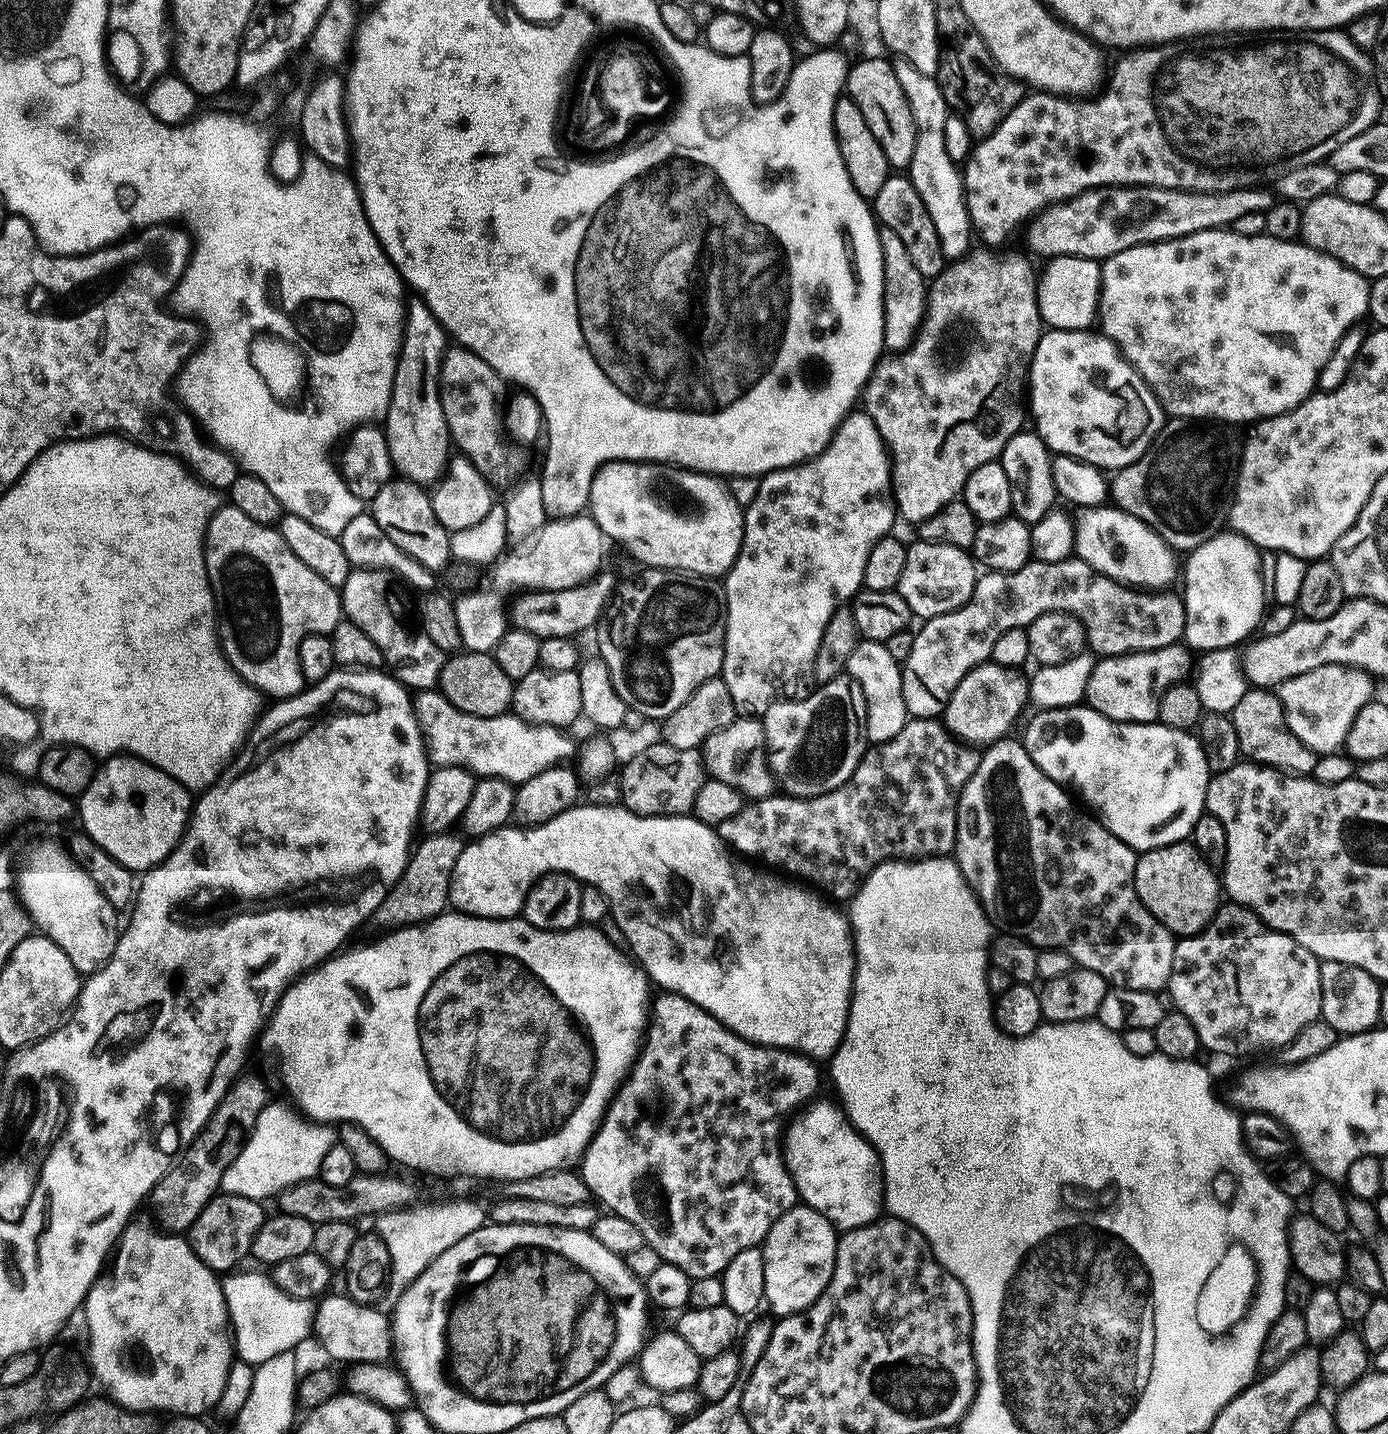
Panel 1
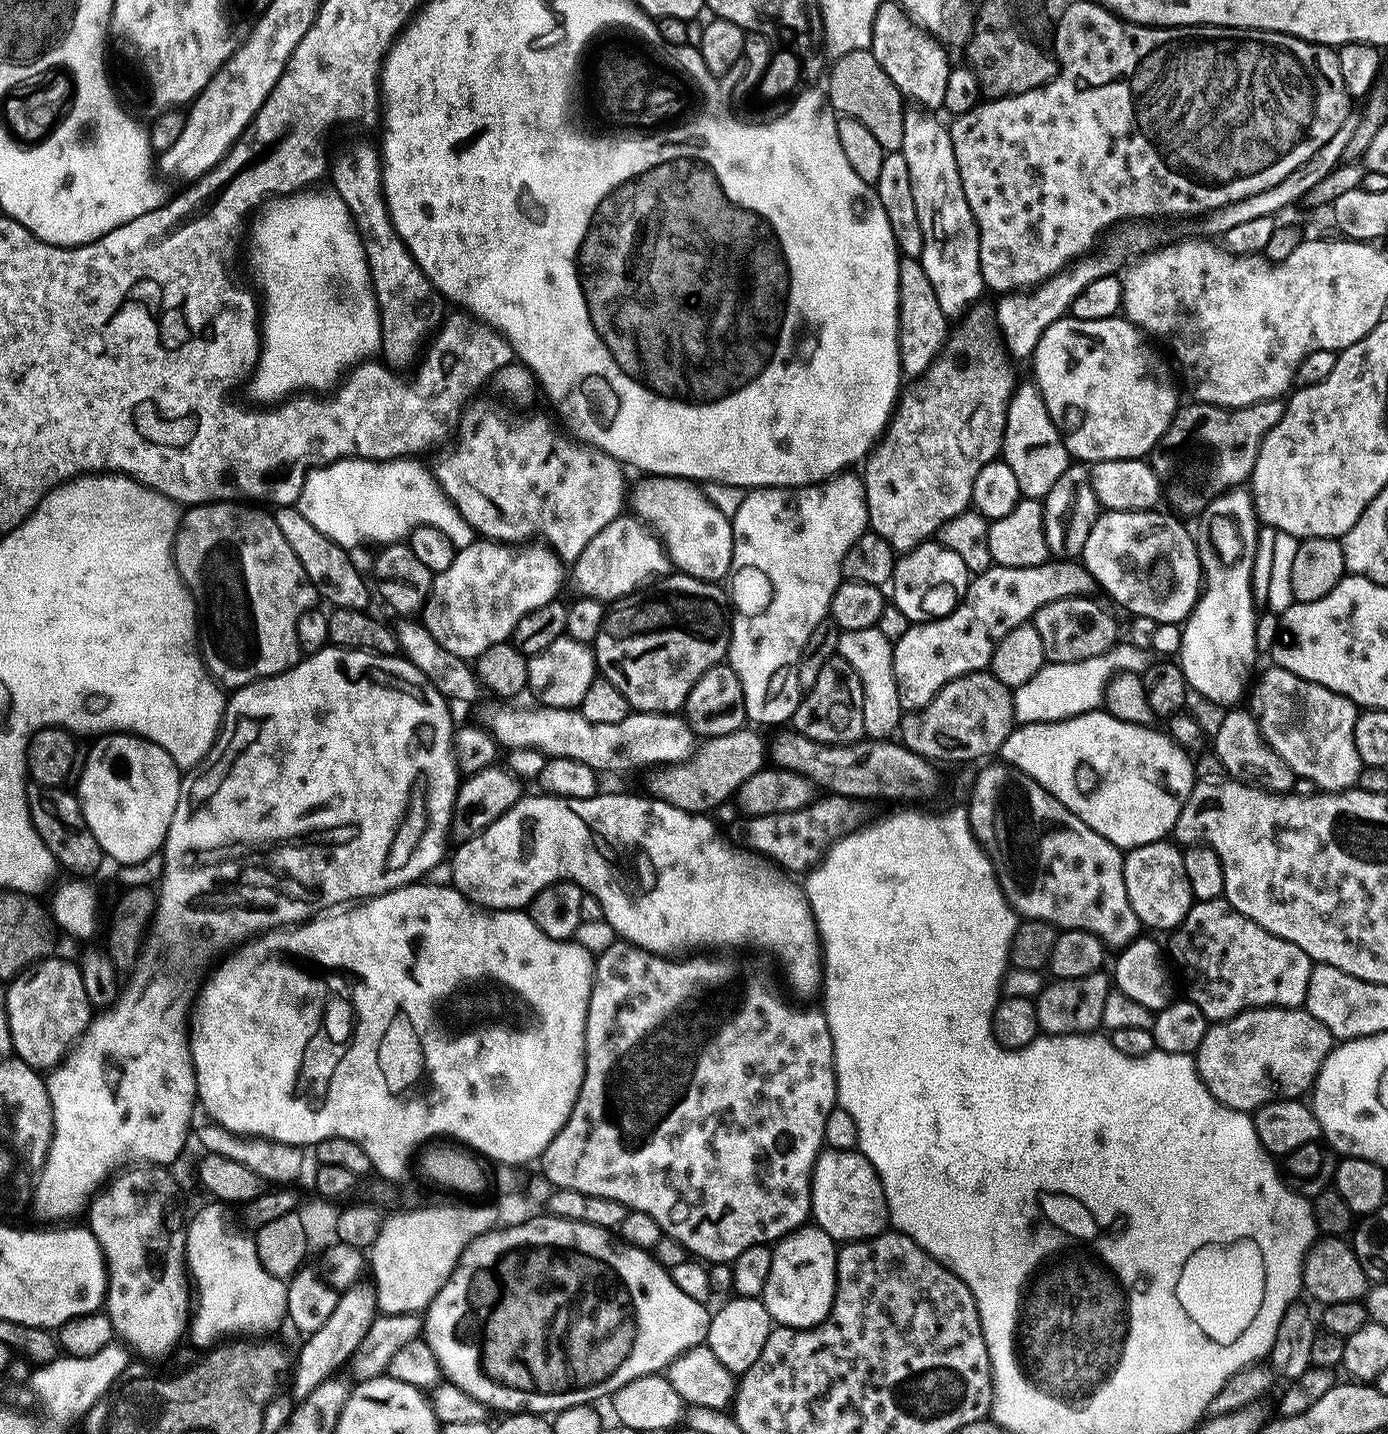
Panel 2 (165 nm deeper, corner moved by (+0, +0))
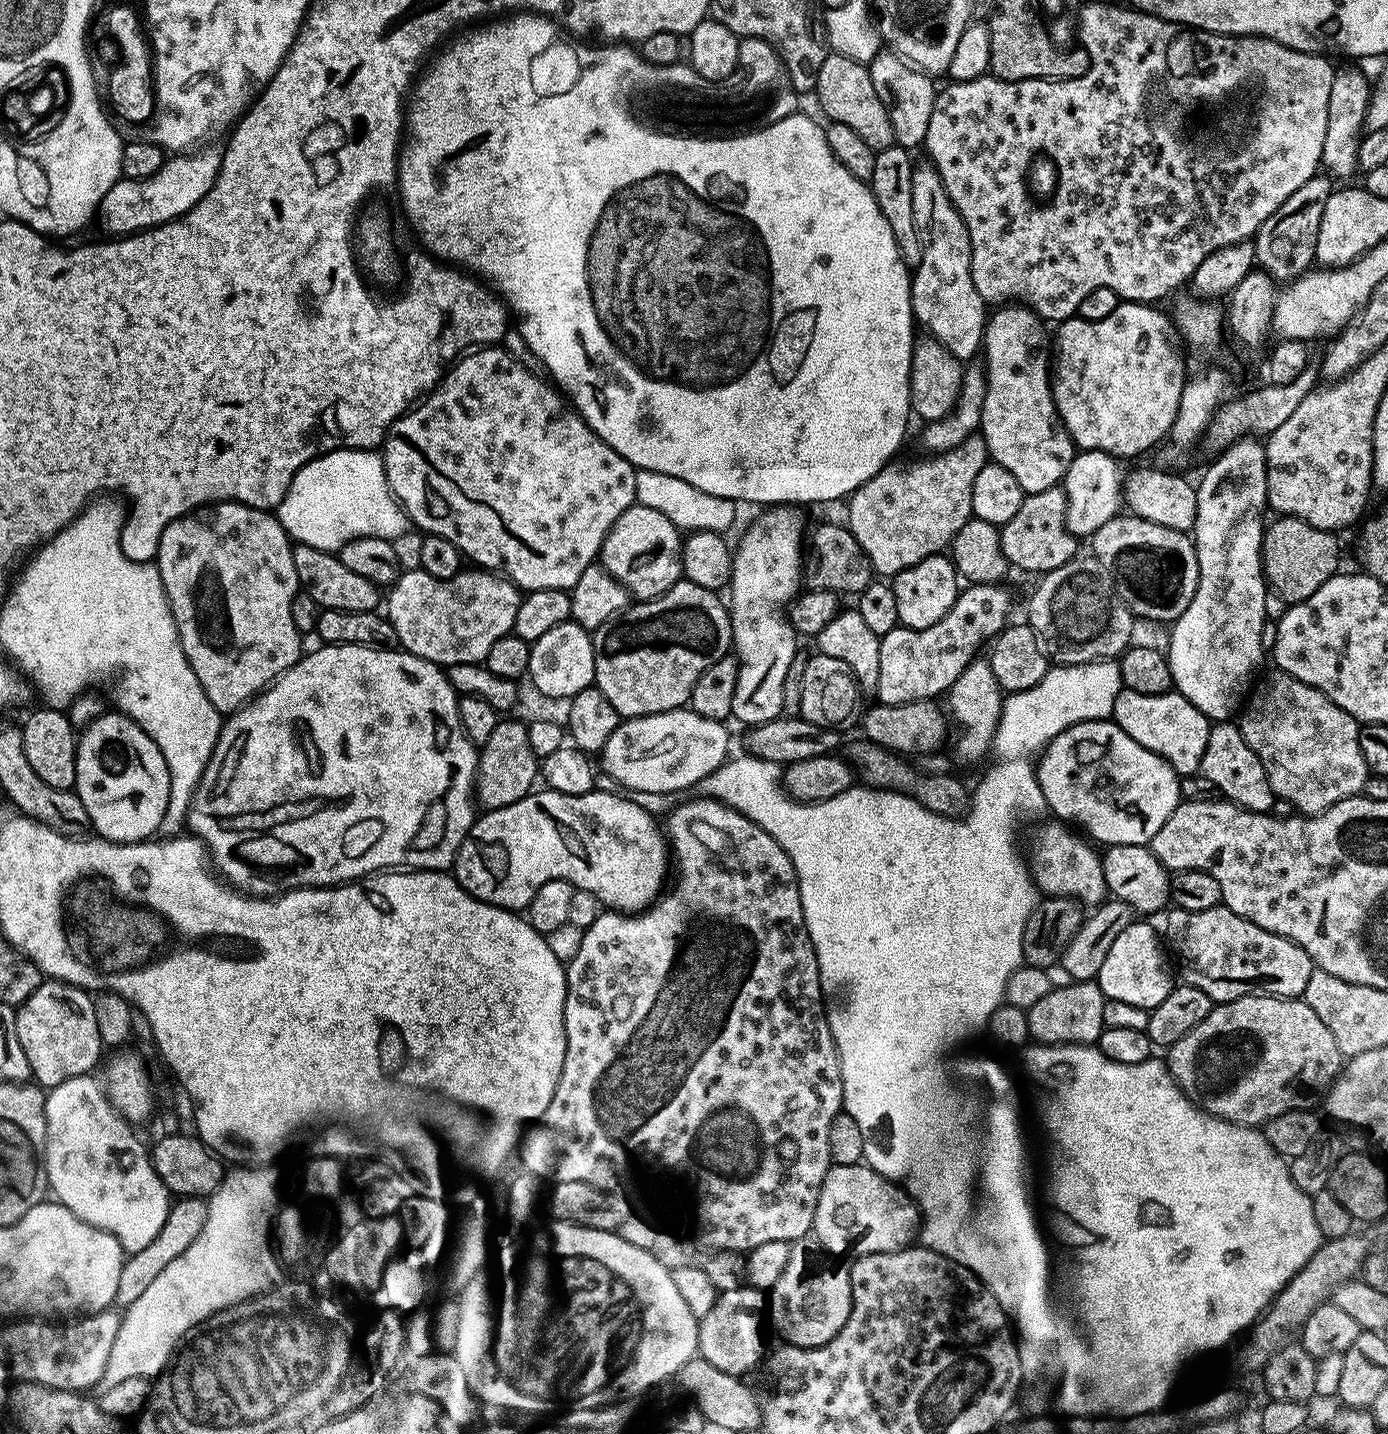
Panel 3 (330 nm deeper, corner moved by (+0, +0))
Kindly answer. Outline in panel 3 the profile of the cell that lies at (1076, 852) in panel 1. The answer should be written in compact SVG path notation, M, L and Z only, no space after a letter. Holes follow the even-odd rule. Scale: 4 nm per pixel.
M1052 823L1056 824L1044 824L1032 836L1030 871L1037 889L1045 897L1066 896L1084 906L1099 906L1105 903L1109 890L1102 874L1101 853L1095 852L1087 839L1079 840L1067 823Z

